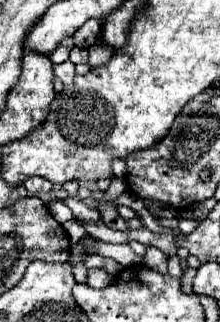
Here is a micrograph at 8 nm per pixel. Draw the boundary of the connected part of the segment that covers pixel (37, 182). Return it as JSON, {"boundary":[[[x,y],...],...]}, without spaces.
{"boundary":[[[32,176],[24,182],[24,188],[30,192],[30,194],[42,194],[42,192],[50,192],[52,190],[52,182],[48,182],[46,178],[40,178],[40,176]]]}

